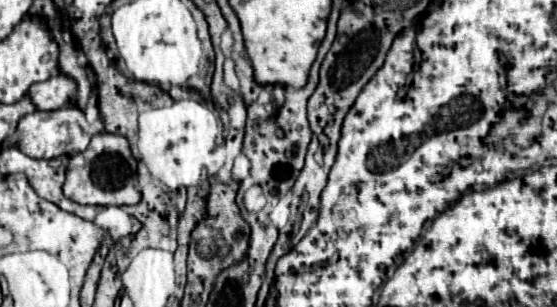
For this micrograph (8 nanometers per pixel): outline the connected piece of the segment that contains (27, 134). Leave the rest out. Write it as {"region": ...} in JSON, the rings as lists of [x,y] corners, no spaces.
{"region":[[[67,106],[67,108],[59,108],[59,110],[49,110],[49,112],[35,110],[19,122],[17,146],[31,158],[47,158],[49,160],[49,158],[57,158],[61,154],[83,152],[89,146],[91,138],[103,130],[105,130],[105,122],[101,116],[89,124],[83,110],[79,110],[77,106]]]}

